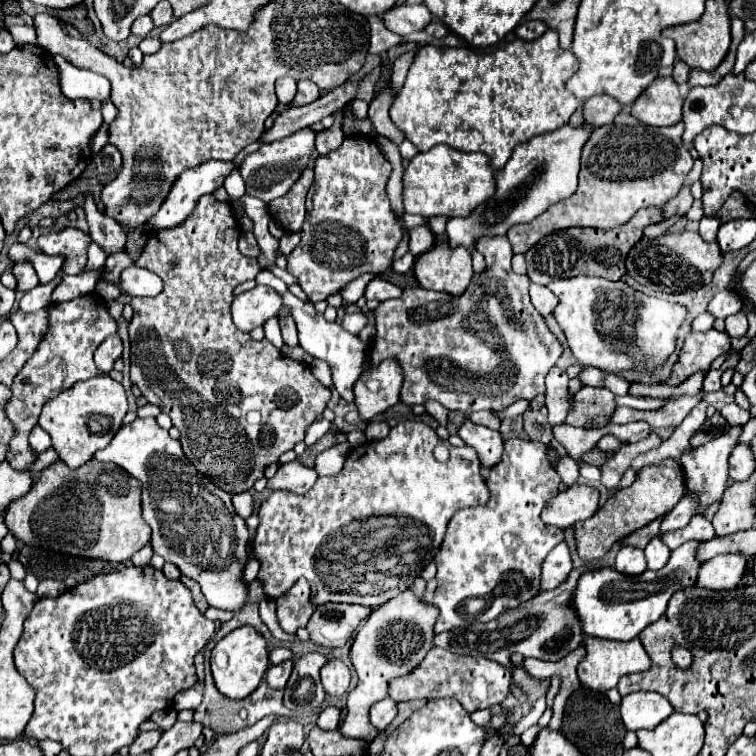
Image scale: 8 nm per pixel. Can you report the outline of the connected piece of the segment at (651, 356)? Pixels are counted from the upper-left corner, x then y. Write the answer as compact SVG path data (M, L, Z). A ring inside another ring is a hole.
M575 276L565 280L555 280L547 284L547 288L557 296L557 306L553 310L555 320L563 328L569 348L583 366L595 366L599 370L619 374L629 368L653 368L675 350L675 338L679 326L687 314L687 310L679 304L665 302L643 292L629 288L623 280L611 282L605 278L591 278L591 276Z

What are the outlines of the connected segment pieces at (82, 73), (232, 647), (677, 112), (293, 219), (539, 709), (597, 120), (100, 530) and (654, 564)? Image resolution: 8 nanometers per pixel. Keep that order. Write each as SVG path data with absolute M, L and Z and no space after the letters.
M55 56L55 62L59 66L59 74L61 74L61 90L67 98L91 98L91 100L99 100L105 102L111 96L111 86L109 80L89 72L89 70L79 70L73 68L67 60Z
M241 626L239 630L233 630L225 638L221 638L211 652L211 672L217 690L233 700L247 698L259 686L267 666L269 666L267 640L253 626Z
M655 78L631 104L631 116L647 126L673 126L681 120L683 92L673 78Z
M307 166L301 174L301 178L295 182L295 186L291 186L291 190L283 196L283 198L277 198L275 202L269 202L269 212L271 212L271 218L285 230L285 232L299 232L303 222L305 222L305 196L307 196L307 190L309 186L313 184L313 168Z
M543 695L535 702L528 714L524 714L513 730L515 736L520 736L525 730L538 722L545 708L547 708L545 701L546 695Z
M589 98L583 102L583 122L591 128L599 128L611 124L621 110L623 108L619 106L619 102L611 102L611 98Z
M95 458L75 470L71 470L63 460L55 460L39 474L39 480L25 496L9 504L5 524L9 532L23 544L45 546L55 552L65 552L73 556L103 558L109 562L125 562L147 542L151 542L151 526L141 516L141 484L123 468L97 462Z
M657 536L657 538L653 538L653 540L647 544L645 556L647 556L647 568L651 568L651 570L661 570L661 568L667 564L667 560L669 560L671 550L669 550L669 548L661 542L661 538Z

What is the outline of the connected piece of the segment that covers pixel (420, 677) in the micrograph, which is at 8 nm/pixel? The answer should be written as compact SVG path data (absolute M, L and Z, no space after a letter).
M431 648L421 664L401 678L389 680L389 696L395 702L401 700L439 700L439 698L455 698L467 712L475 712L479 708L495 708L499 706L511 686L511 670L491 662L487 658L459 656L447 652L443 648Z

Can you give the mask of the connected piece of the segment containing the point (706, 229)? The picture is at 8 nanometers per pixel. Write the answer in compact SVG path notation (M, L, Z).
M704 216L699 222L699 234L705 238L706 242L715 242L720 222L714 217Z

